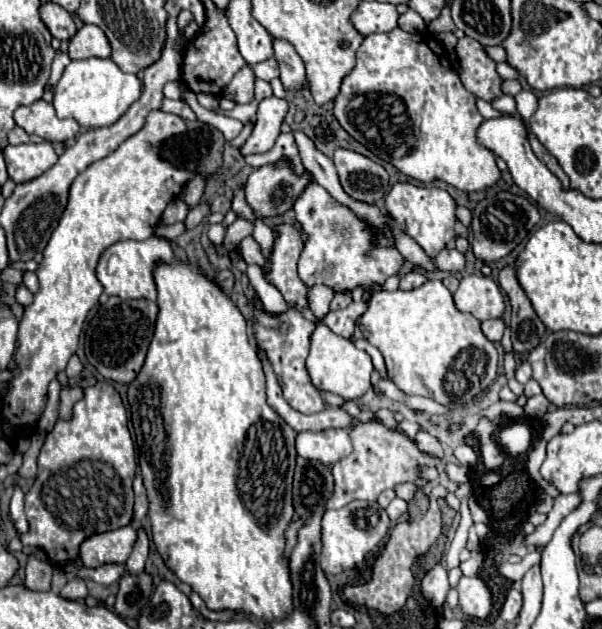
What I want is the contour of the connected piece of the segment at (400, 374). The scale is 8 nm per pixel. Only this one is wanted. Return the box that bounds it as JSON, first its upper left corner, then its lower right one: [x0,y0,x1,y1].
[360,280,498,406]

